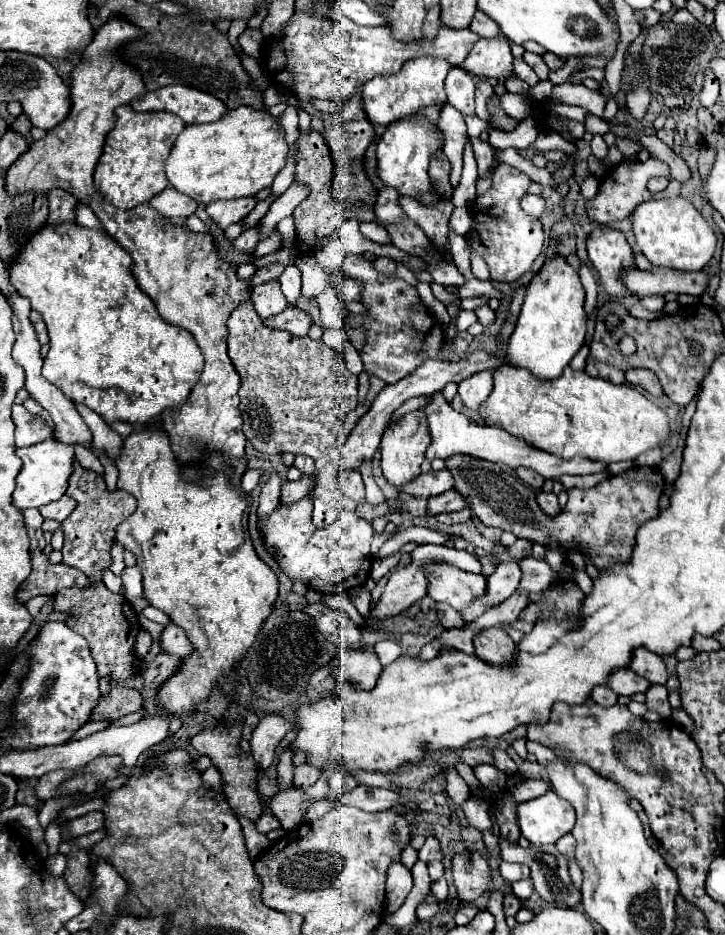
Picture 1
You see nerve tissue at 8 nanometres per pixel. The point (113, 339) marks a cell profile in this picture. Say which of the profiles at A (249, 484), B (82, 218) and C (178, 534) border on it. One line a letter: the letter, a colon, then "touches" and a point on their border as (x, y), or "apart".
A: apart
B: touches (88, 227)
C: touches (144, 424)

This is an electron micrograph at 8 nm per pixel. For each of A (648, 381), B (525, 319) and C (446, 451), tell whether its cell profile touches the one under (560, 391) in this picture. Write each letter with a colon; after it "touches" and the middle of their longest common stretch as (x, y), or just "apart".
A: touches (640, 390)
B: touches (537, 376)
C: touches (541, 448)

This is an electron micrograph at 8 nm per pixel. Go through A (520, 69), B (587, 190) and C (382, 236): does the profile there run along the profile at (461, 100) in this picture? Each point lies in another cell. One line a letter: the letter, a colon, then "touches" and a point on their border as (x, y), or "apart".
A: apart
B: apart
C: apart

